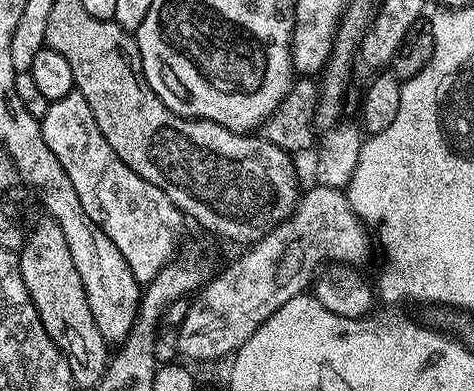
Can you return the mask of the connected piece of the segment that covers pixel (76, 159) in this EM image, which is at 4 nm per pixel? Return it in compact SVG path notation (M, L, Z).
M76 89L70 90L61 100L50 103L41 119L43 127L43 139L49 144L49 152L57 156L61 168L65 168L65 176L73 182L73 189L77 192L77 200L81 200L81 208L85 208L85 216L102 230L103 235L117 246L117 252L125 258L125 264L129 266L135 279L141 284L152 282L168 262L175 257L181 243L184 241L183 222L185 215L149 180L137 176L123 161L109 148L105 136L101 136L101 128L97 128L97 122L93 118L89 104L85 96L79 94Z

